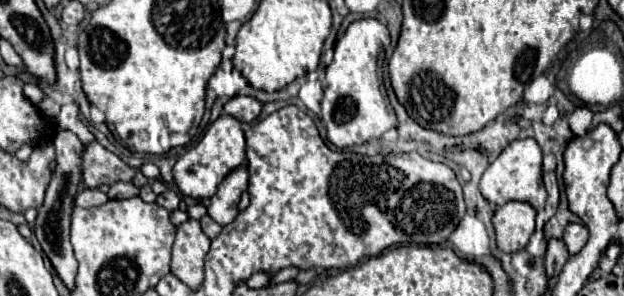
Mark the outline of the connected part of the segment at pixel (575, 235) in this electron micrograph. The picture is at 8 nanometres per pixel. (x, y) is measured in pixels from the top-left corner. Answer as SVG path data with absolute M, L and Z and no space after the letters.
M571 222L571 224L565 228L565 234L563 234L563 240L565 240L565 244L567 244L569 254L577 254L577 252L585 246L587 238L589 238L587 228L585 228L583 224L577 224L577 222Z

